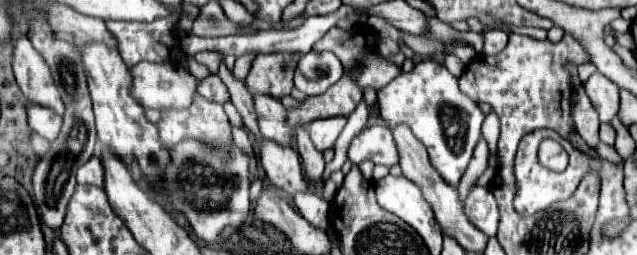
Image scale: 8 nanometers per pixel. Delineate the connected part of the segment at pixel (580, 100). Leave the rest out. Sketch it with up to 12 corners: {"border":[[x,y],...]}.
{"border":[[575,87],[573,119],[581,139],[595,151],[599,117],[589,97]]}

